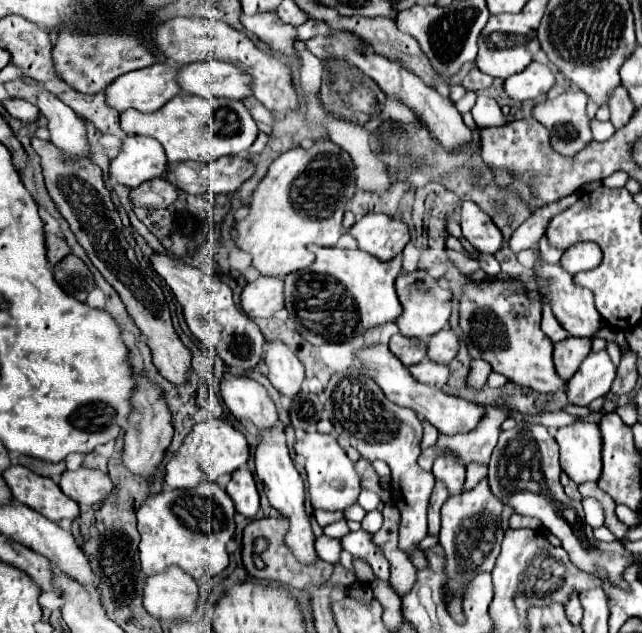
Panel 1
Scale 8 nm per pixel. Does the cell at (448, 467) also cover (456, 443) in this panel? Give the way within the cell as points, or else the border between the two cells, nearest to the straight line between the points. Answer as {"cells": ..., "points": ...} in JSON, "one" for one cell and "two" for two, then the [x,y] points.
{"cells":"two","points":[[432,473],[435,458],[442,451],[446,451],[446,449],[453,451],[466,467]]}

